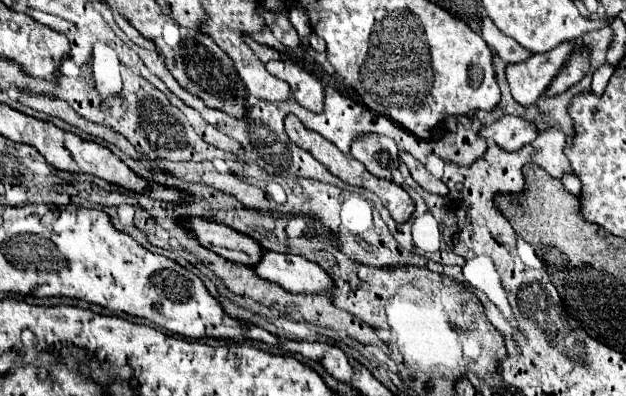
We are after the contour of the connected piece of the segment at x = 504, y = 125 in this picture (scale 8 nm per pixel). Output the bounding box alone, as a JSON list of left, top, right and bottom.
[480,116,538,152]

